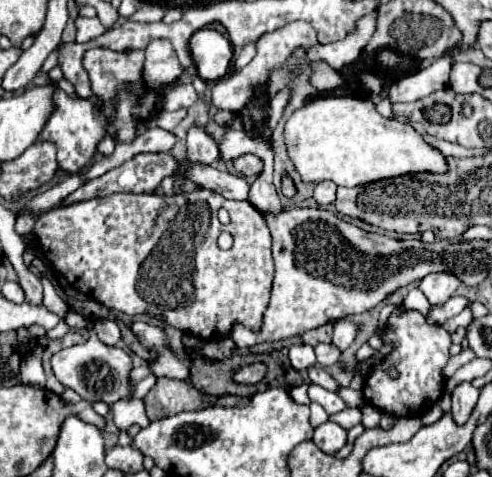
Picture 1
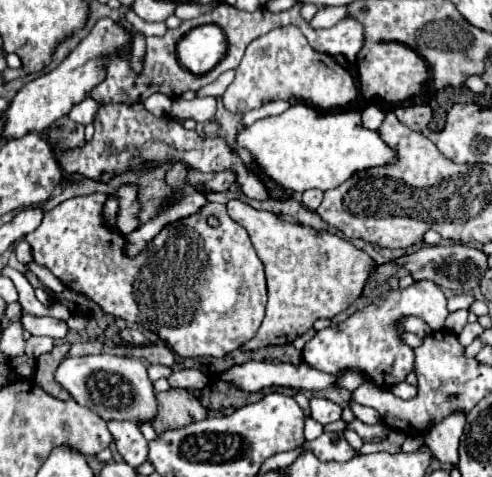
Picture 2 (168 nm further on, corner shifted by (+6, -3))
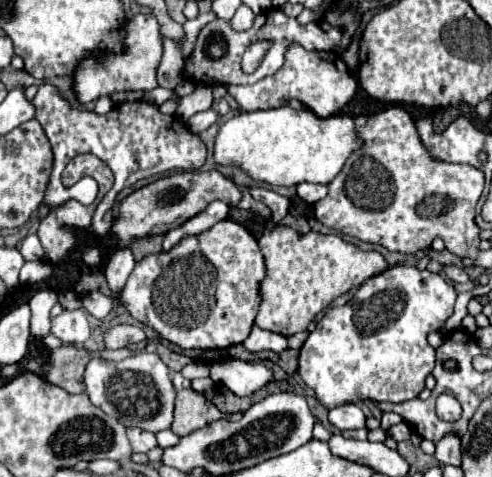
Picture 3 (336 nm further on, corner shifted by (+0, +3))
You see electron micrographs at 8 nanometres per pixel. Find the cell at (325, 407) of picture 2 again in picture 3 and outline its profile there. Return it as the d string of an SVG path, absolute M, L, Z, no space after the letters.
M342 404L342 406L334 406L328 412L328 420L332 422L334 428L338 430L356 430L356 428L364 428L366 426L366 416L364 412L354 406L354 404Z

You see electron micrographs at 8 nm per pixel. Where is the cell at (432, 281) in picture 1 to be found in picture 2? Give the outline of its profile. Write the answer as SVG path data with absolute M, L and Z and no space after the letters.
M420 280L408 288L394 288L384 296L376 296L368 306L356 310L344 322L316 332L314 338L304 346L302 360L308 366L334 376L340 376L346 370L358 370L376 386L390 388L404 382L414 370L414 350L402 340L404 326L400 320L406 316L416 316L430 328L442 328L448 315L446 296L434 282Z

